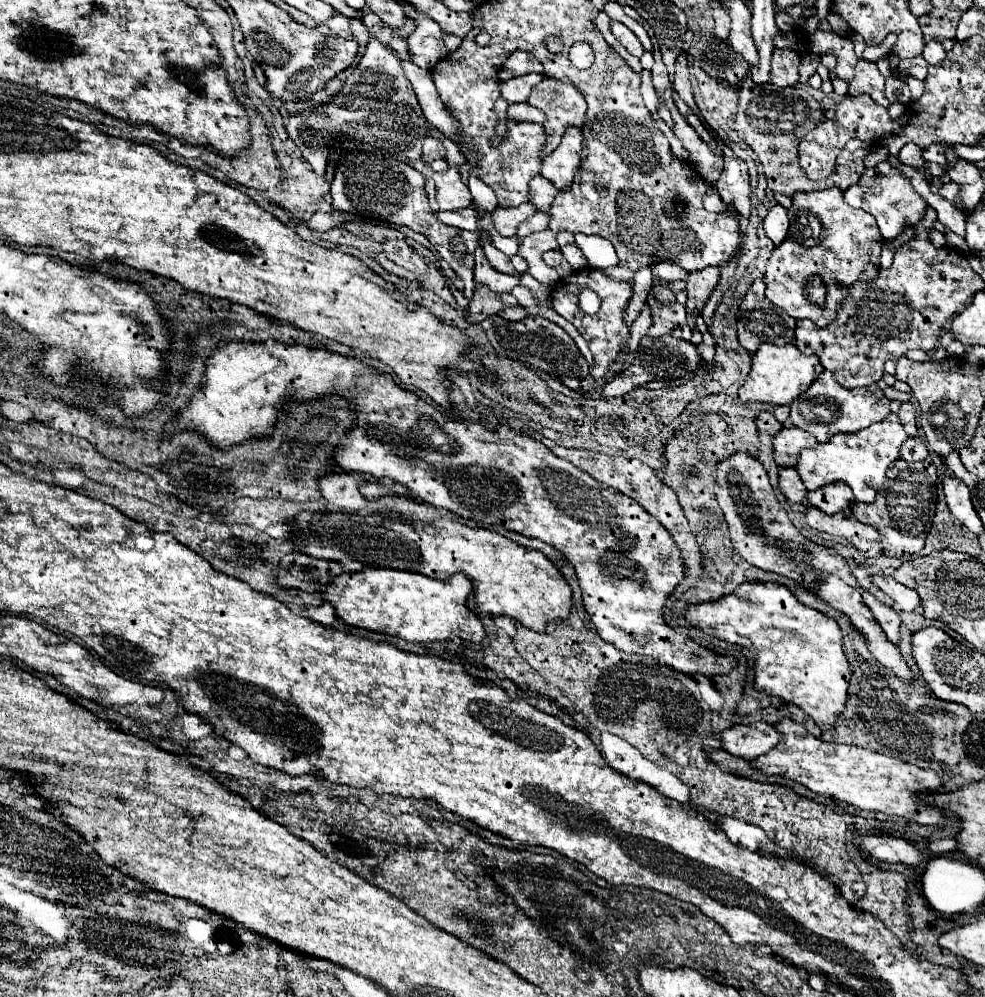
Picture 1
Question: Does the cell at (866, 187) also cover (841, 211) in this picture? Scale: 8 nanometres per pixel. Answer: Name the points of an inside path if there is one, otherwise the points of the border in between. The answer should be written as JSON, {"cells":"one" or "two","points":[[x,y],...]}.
{"cells":"two","points":[[844,191],[844,199],[849,206],[858,210],[864,210],[864,212],[874,216],[882,236],[882,241],[884,241]]}

